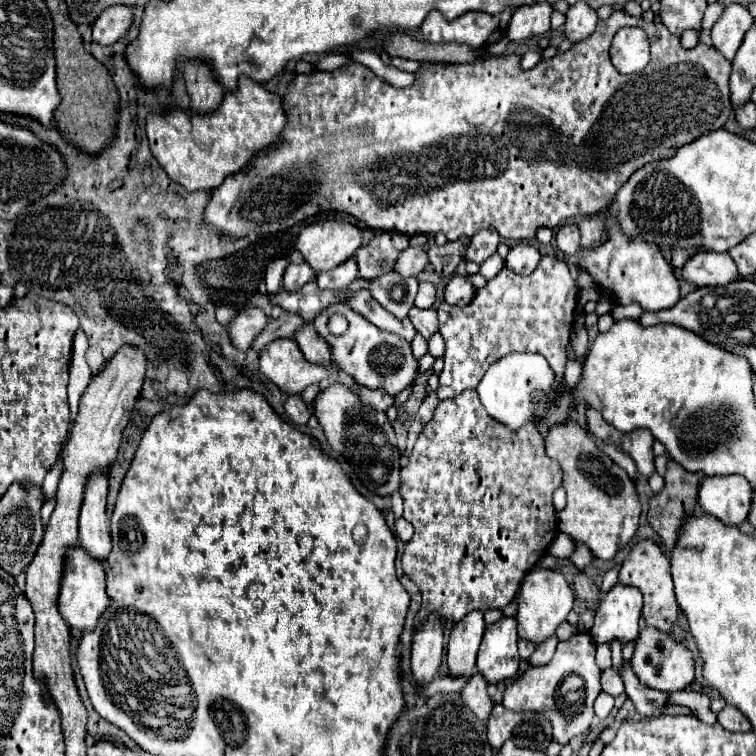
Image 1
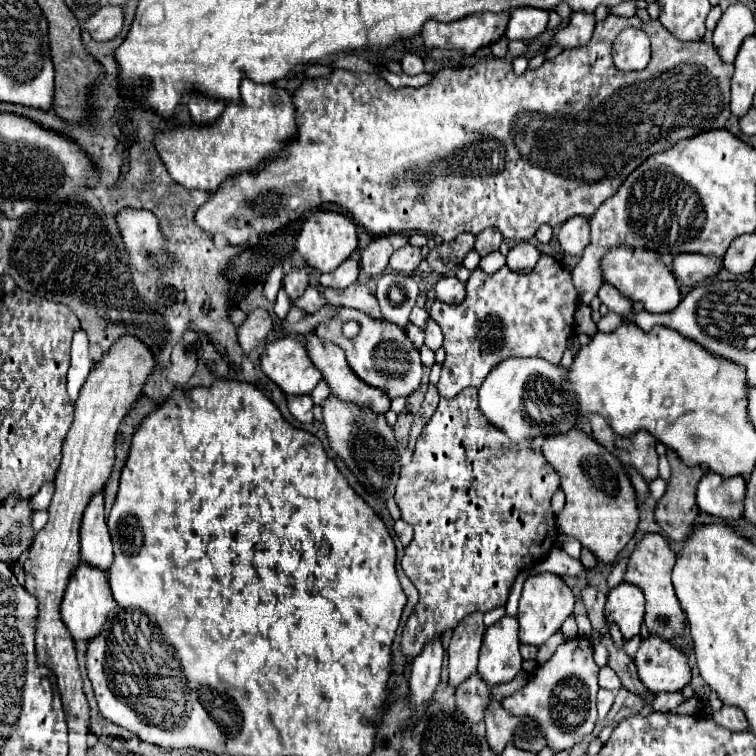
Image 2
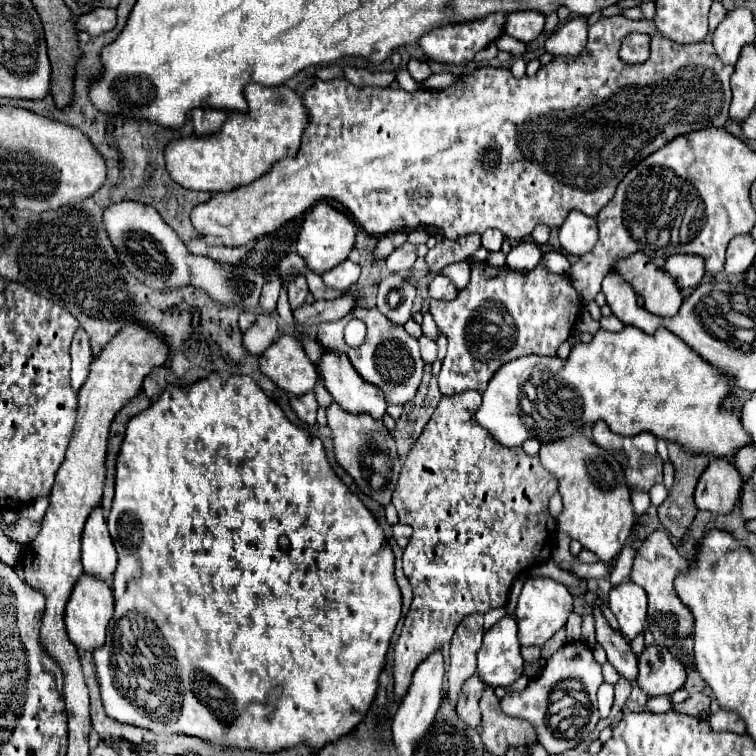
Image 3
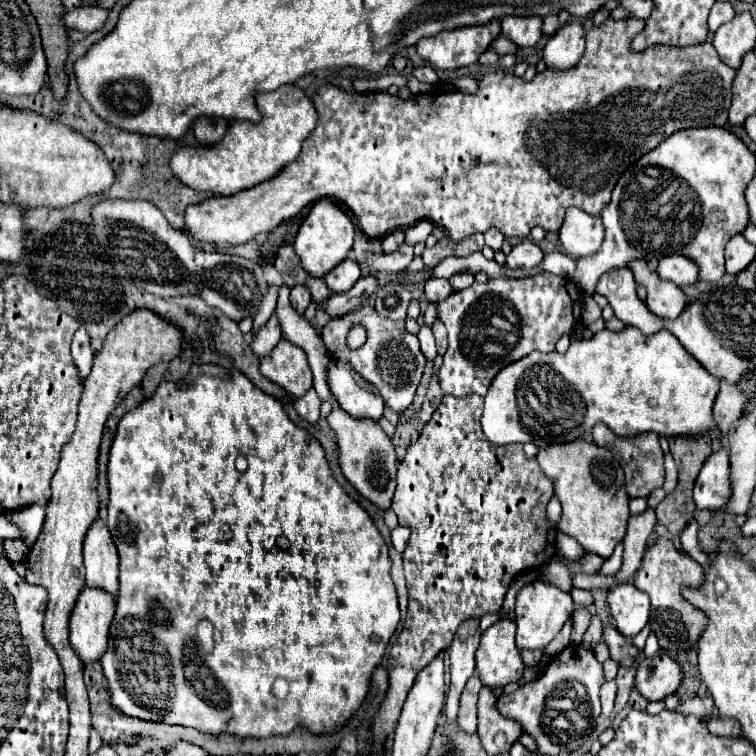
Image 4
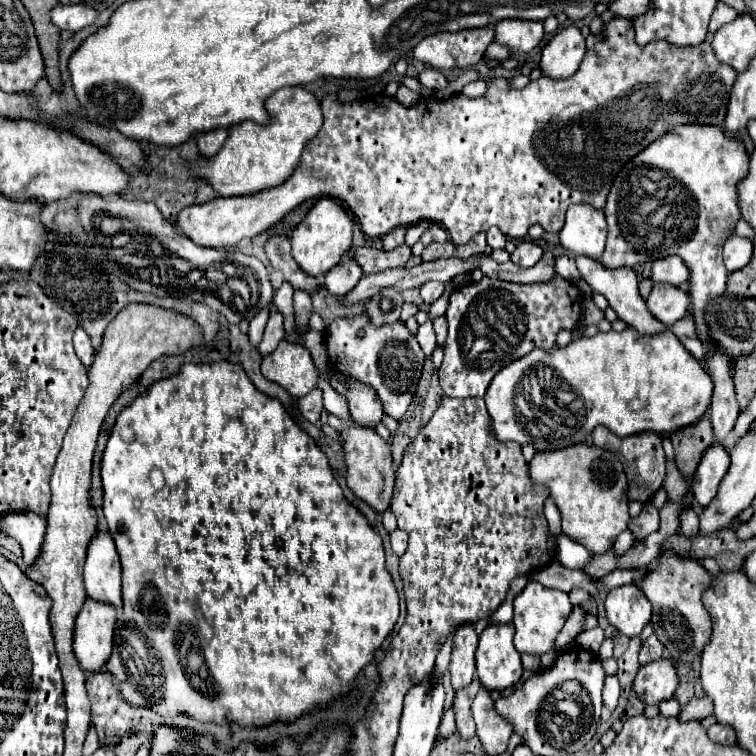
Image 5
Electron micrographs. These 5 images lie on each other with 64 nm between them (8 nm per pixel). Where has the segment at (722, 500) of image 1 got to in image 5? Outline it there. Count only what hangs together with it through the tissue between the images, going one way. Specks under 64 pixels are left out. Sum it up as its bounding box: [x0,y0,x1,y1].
[694,444,730,508]

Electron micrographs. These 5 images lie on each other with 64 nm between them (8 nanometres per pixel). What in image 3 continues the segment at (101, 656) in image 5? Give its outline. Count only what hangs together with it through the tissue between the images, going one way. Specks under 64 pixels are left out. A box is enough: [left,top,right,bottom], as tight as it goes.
[64,574,114,652]

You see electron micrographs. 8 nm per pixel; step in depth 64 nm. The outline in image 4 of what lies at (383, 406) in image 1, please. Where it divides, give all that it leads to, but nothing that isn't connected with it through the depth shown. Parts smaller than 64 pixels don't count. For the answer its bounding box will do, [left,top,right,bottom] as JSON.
[326,360,384,420]

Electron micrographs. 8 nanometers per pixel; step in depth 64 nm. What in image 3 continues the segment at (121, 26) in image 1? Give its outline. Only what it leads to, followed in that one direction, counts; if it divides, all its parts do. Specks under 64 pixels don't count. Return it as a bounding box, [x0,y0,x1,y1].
[76,8,116,38]

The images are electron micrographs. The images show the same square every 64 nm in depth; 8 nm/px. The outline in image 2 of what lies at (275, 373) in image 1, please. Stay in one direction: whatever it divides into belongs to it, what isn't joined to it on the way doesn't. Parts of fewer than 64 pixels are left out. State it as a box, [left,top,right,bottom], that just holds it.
[260,336,322,394]

